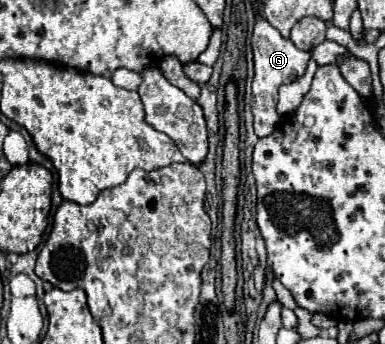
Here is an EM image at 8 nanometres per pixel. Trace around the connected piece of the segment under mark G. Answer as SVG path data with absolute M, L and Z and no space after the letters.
M262 16L258 18L252 34L252 50L254 50L254 66L256 74L252 80L252 114L254 114L254 132L262 136L270 136L280 122L274 122L274 108L278 102L278 88L282 84L290 84L298 76L304 74L306 64L310 60L310 52L298 50L290 38L280 36L276 28L272 28Z

